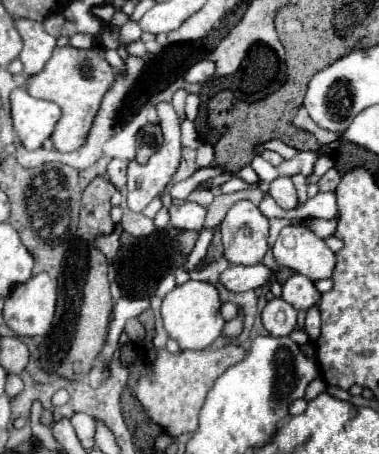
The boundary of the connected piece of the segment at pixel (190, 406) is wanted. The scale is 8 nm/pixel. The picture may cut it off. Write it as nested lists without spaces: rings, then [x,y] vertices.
[[[224,345],[222,349],[204,349],[204,351],[182,351],[180,355],[172,355],[168,351],[156,351],[156,359],[152,363],[152,373],[144,375],[138,381],[136,397],[150,413],[150,419],[158,423],[170,437],[178,437],[182,433],[194,433],[198,429],[198,413],[204,405],[212,383],[228,369],[232,363],[240,363],[246,351],[238,345]]]

